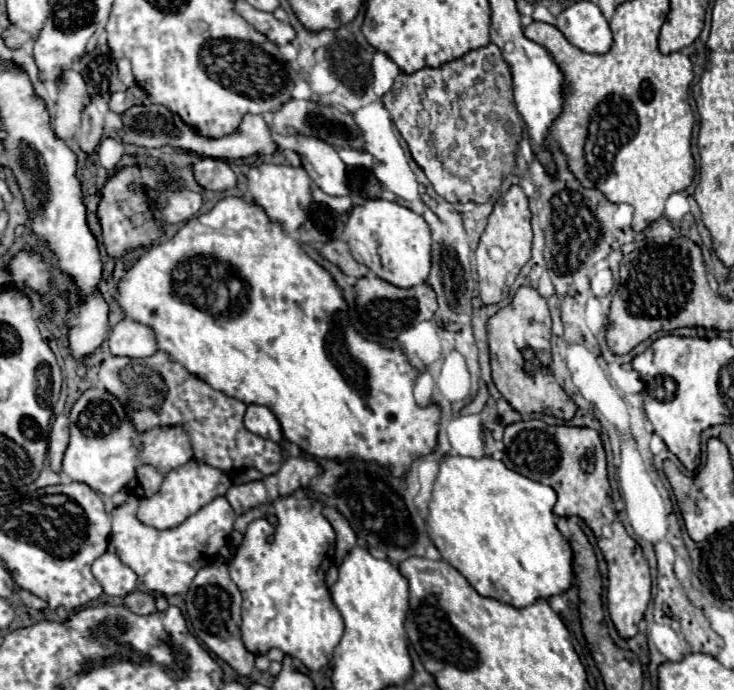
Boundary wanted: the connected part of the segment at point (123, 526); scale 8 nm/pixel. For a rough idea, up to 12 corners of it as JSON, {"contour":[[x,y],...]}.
{"contour":[[129,494],[111,510],[111,544],[149,592],[189,590],[229,542],[221,496],[157,530]]}

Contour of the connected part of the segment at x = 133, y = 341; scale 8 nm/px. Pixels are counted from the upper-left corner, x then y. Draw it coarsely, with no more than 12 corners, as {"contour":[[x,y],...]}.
{"contour":[[123,318],[109,334],[115,356],[157,352],[151,328]]}

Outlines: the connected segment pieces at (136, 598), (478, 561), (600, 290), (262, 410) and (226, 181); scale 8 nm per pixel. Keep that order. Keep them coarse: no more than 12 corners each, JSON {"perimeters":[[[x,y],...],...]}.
{"perimeters":[[[131,592],[125,606],[135,614],[155,612],[155,598],[147,592]],[[445,456],[427,528],[481,596],[563,594],[551,486]],[[609,268],[599,270],[591,280],[593,294],[607,296],[613,288]],[[249,404],[245,428],[279,442],[275,414],[267,406]],[[213,158],[193,164],[193,178],[205,190],[237,184],[229,164]]]}

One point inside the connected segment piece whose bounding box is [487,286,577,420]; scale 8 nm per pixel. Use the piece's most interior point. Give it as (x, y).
(524, 326)

